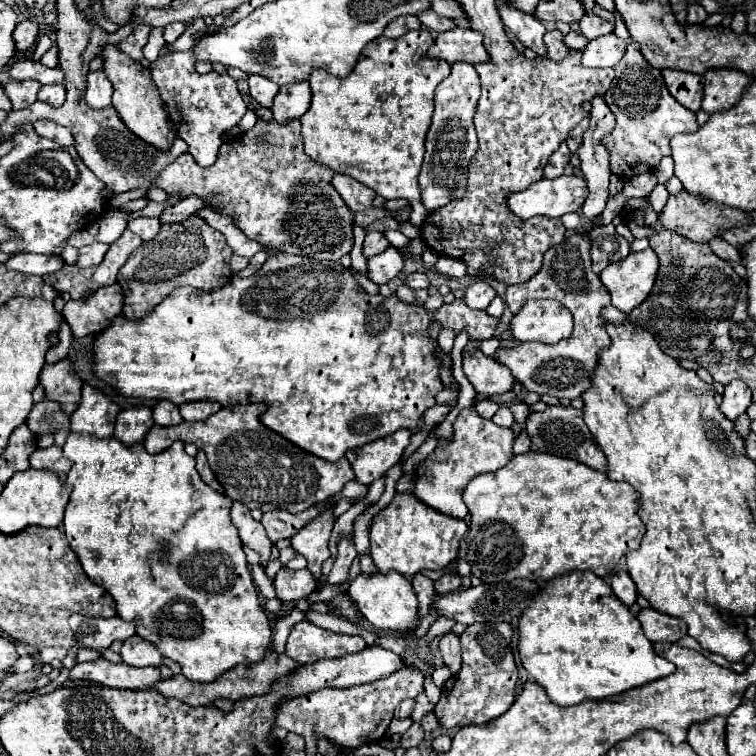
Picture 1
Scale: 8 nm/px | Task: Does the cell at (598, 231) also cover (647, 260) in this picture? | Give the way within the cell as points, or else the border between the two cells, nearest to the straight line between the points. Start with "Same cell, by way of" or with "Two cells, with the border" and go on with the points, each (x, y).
Two cells, with the border (599, 275), (607, 266), (609, 266), (610, 263), (614, 264), (620, 262), (621, 260), (624, 260), (630, 253)

